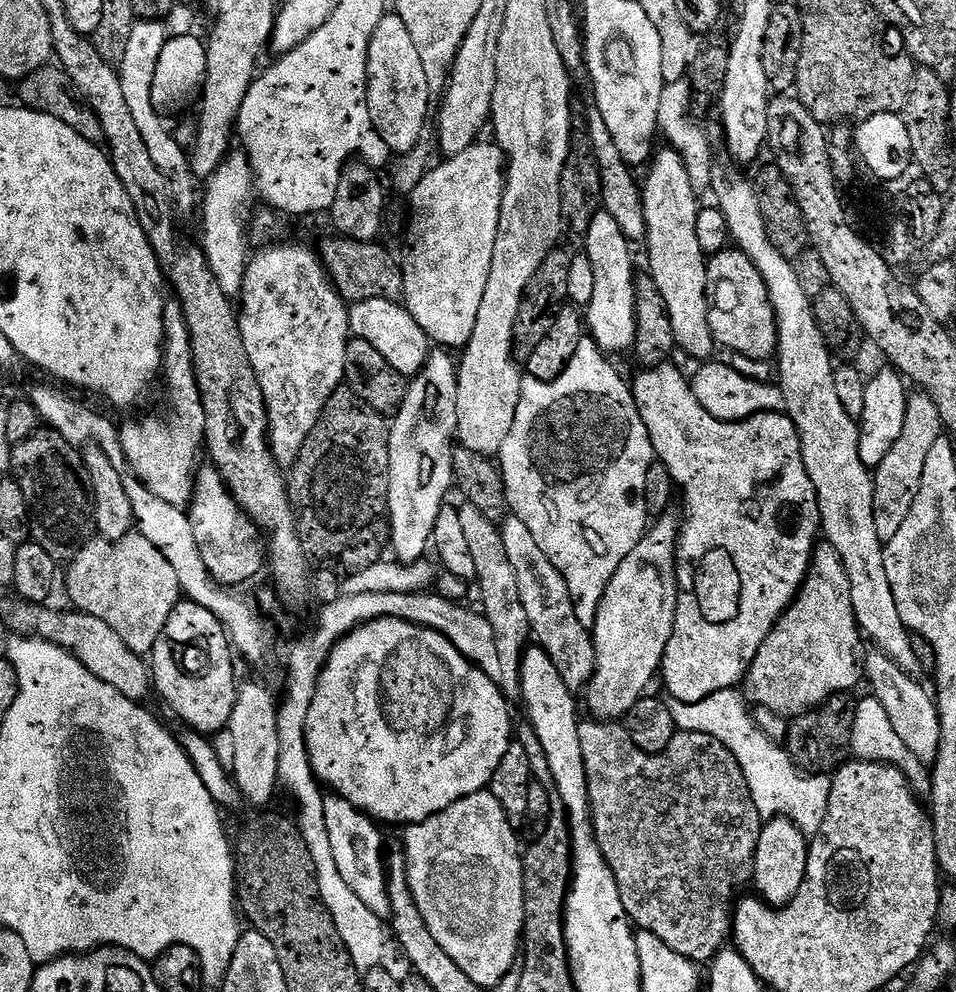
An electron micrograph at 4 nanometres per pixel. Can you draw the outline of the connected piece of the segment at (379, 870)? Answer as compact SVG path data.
M336 793L325 795L323 800L326 815L326 830L332 838L332 851L335 868L346 886L358 895L362 904L377 918L386 920L391 917L388 892L387 865L382 854L382 836L379 825L371 817L360 812L352 803L346 802Z

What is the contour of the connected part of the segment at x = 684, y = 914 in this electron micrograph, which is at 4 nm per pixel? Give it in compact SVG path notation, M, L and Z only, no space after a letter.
M608 722L591 723L585 723L581 727L580 745L586 766L586 786L590 794L592 824L596 828L598 846L614 874L614 882L618 882L618 894L622 894L622 906L626 910L629 920L639 931L654 934L654 938L666 942L666 946L670 946L670 950L674 950L674 954L682 954L682 958L691 960L693 964L703 966L705 963L704 965L707 965L715 960L725 947L732 930L732 913L738 903L738 897L745 891L743 888L747 884L749 887L753 883L756 871L756 851L758 850L762 817L754 806L754 798L750 794L748 783L742 774L742 766L738 766L734 754L730 754L730 750L726 750L726 746L722 746L722 742L710 738L710 734L677 731L670 746L666 746L666 750L650 753L638 750L638 746L634 746L627 727L613 726Z

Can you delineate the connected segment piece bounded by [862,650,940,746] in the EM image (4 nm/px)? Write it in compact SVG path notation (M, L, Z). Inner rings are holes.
M872 650L869 656L865 655L862 660L862 672L866 677L866 684L872 687L871 695L886 708L890 722L894 730L901 738L915 742L919 736L925 736L932 746L940 743L940 717L936 715L936 701L916 680L907 676L905 669L891 660L886 653Z

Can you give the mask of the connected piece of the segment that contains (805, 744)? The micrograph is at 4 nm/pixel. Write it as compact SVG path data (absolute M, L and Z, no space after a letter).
M851 695L832 696L819 708L804 712L789 723L786 751L801 772L822 776L835 773L836 769L849 763L856 705L857 701Z

